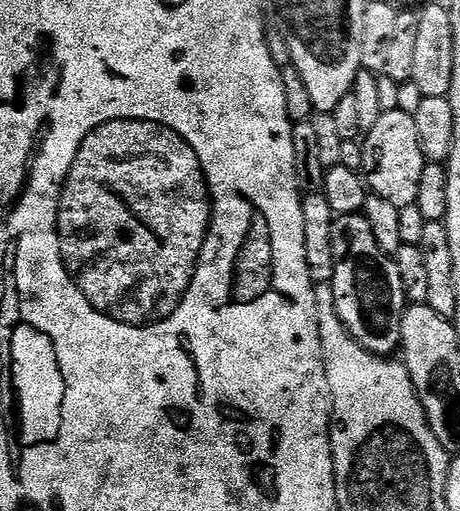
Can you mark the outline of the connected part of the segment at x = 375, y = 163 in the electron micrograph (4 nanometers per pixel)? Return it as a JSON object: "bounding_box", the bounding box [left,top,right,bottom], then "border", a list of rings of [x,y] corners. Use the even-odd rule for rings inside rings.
{"bounding_box":[361,111,425,209],"border":[[[401,111],[383,112],[381,118],[377,118],[377,126],[365,134],[362,146],[361,176],[366,187],[399,209],[414,204],[425,163],[415,117]]]}

